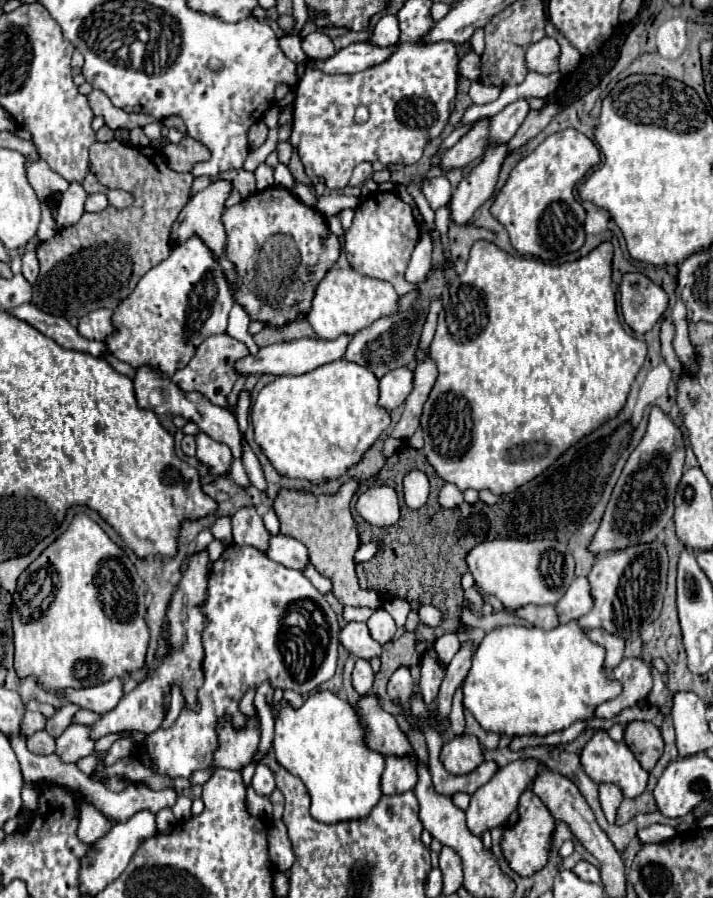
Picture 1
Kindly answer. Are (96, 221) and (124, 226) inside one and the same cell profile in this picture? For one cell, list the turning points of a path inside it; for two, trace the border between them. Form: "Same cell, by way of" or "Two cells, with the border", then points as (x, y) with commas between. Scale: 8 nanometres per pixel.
Same cell, by way of (107, 226)

